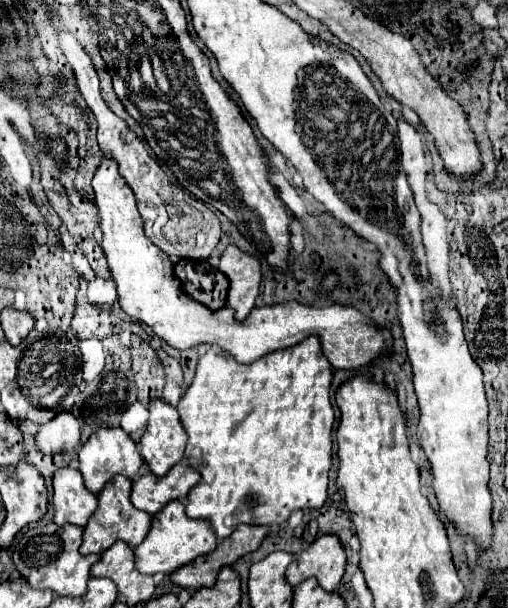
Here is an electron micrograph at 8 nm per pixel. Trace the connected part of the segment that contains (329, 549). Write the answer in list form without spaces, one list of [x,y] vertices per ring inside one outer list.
[[[323,534],[291,562],[285,580],[297,586],[307,578],[317,578],[323,590],[333,592],[345,574],[345,562],[347,556],[337,536]]]

